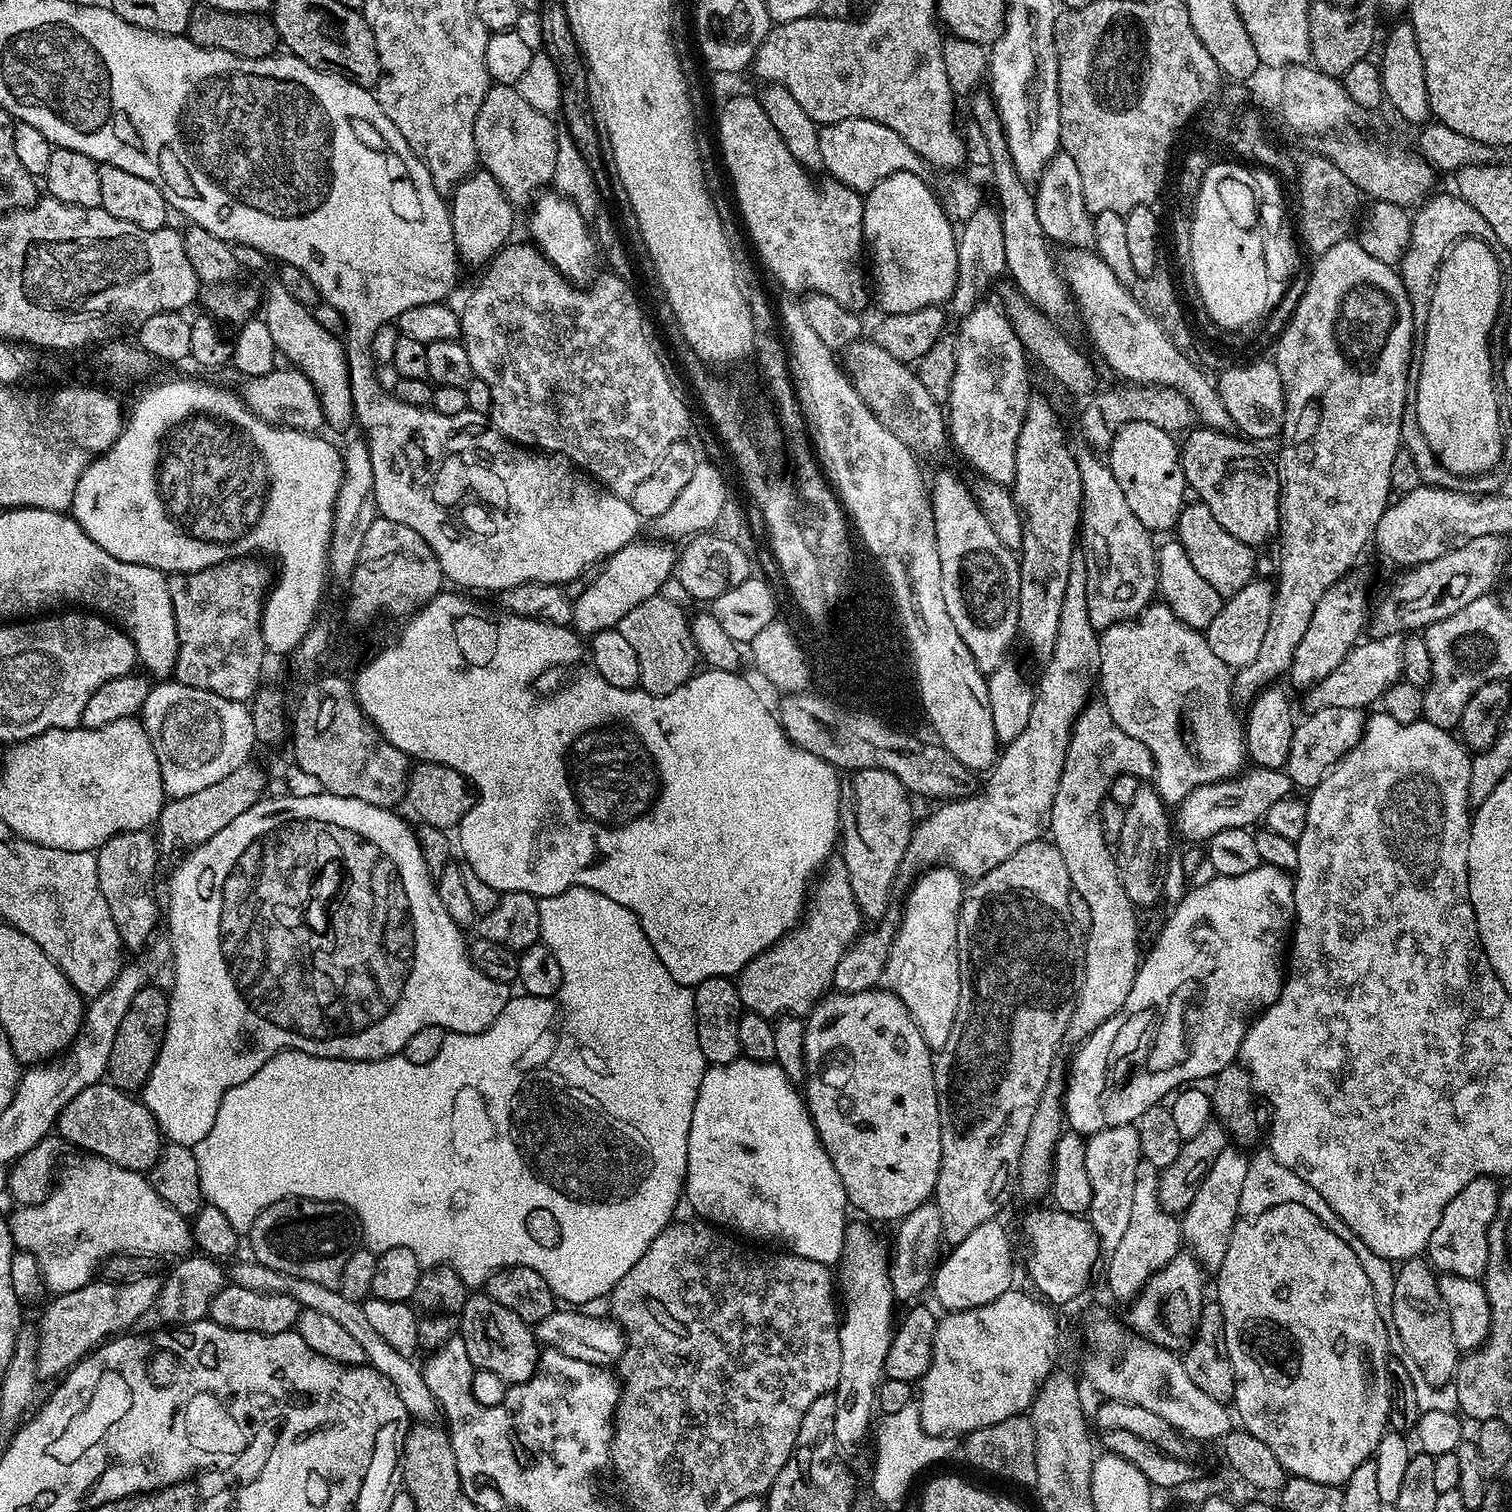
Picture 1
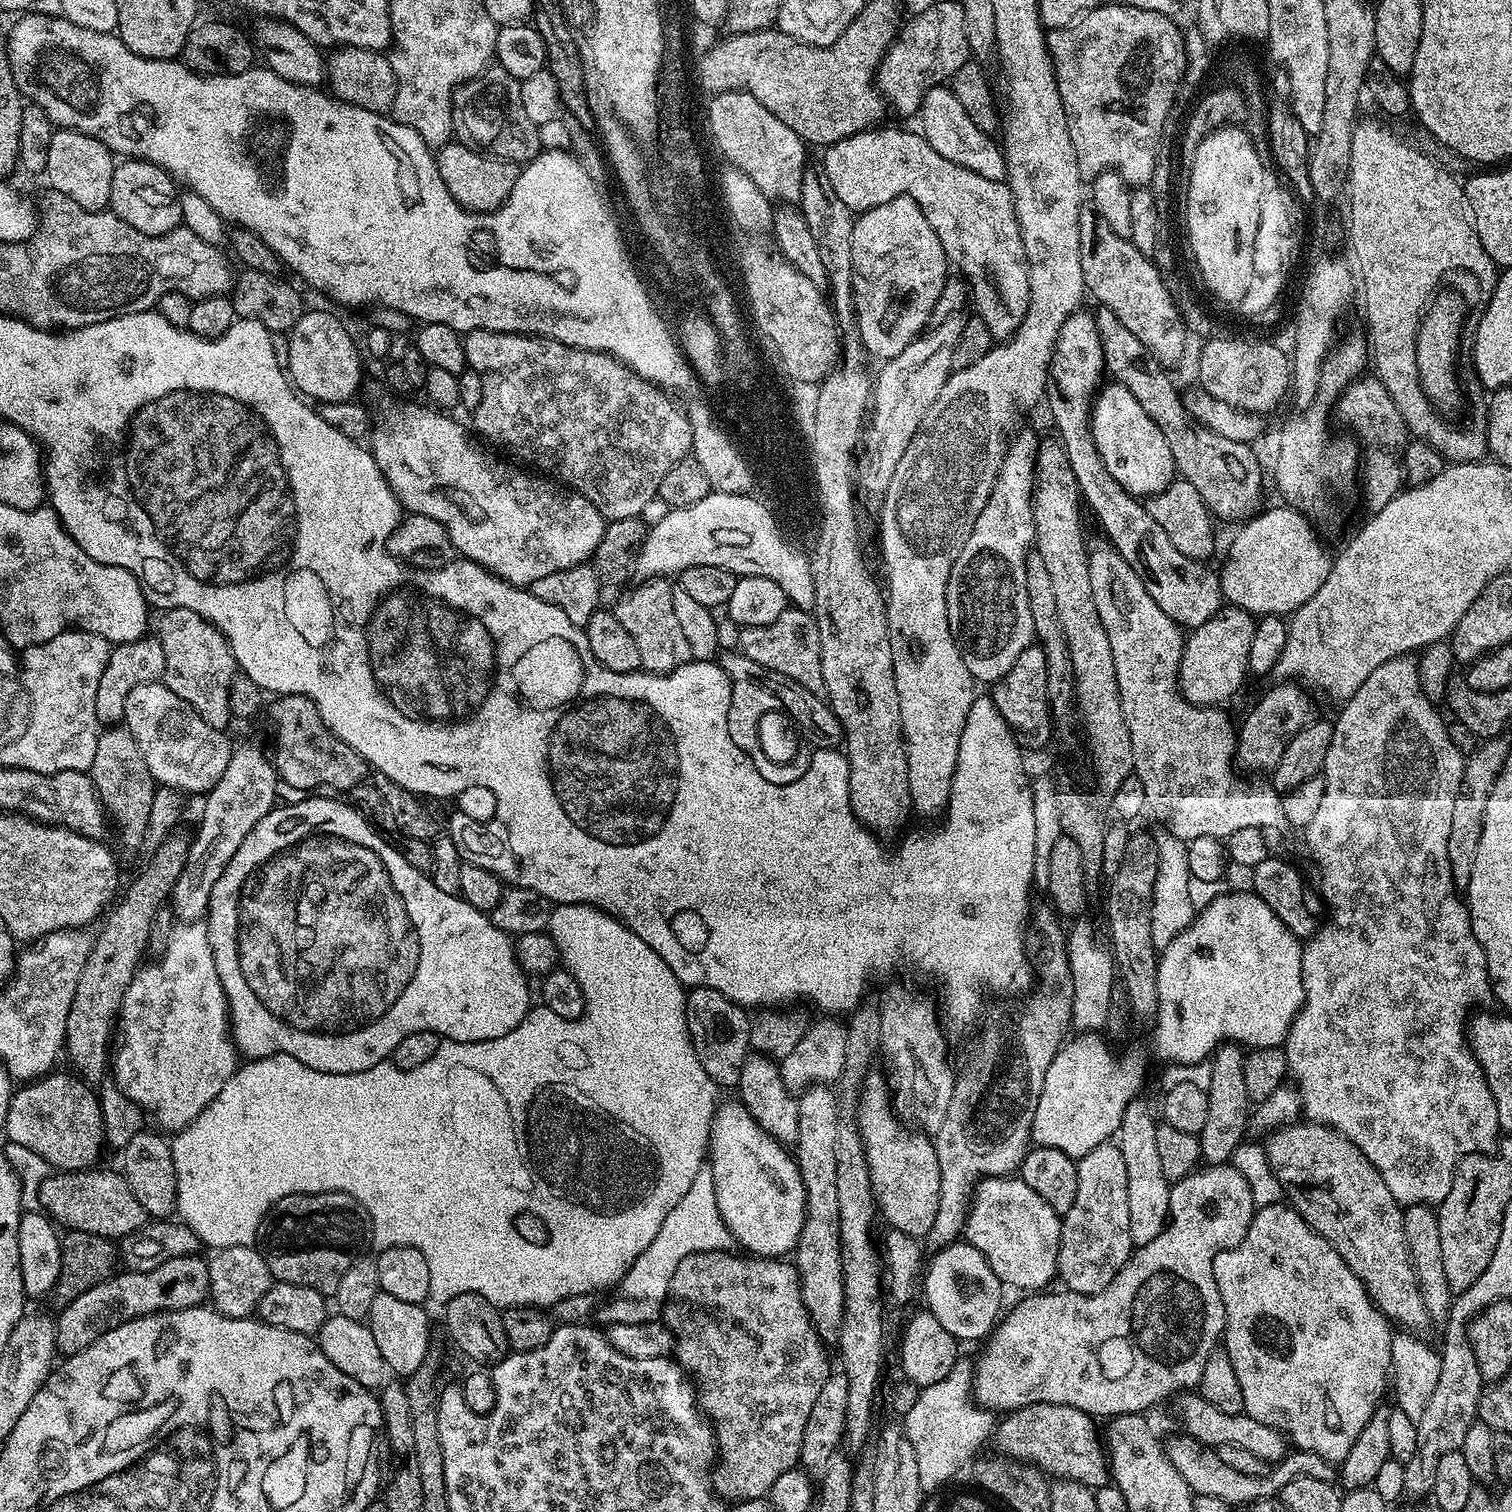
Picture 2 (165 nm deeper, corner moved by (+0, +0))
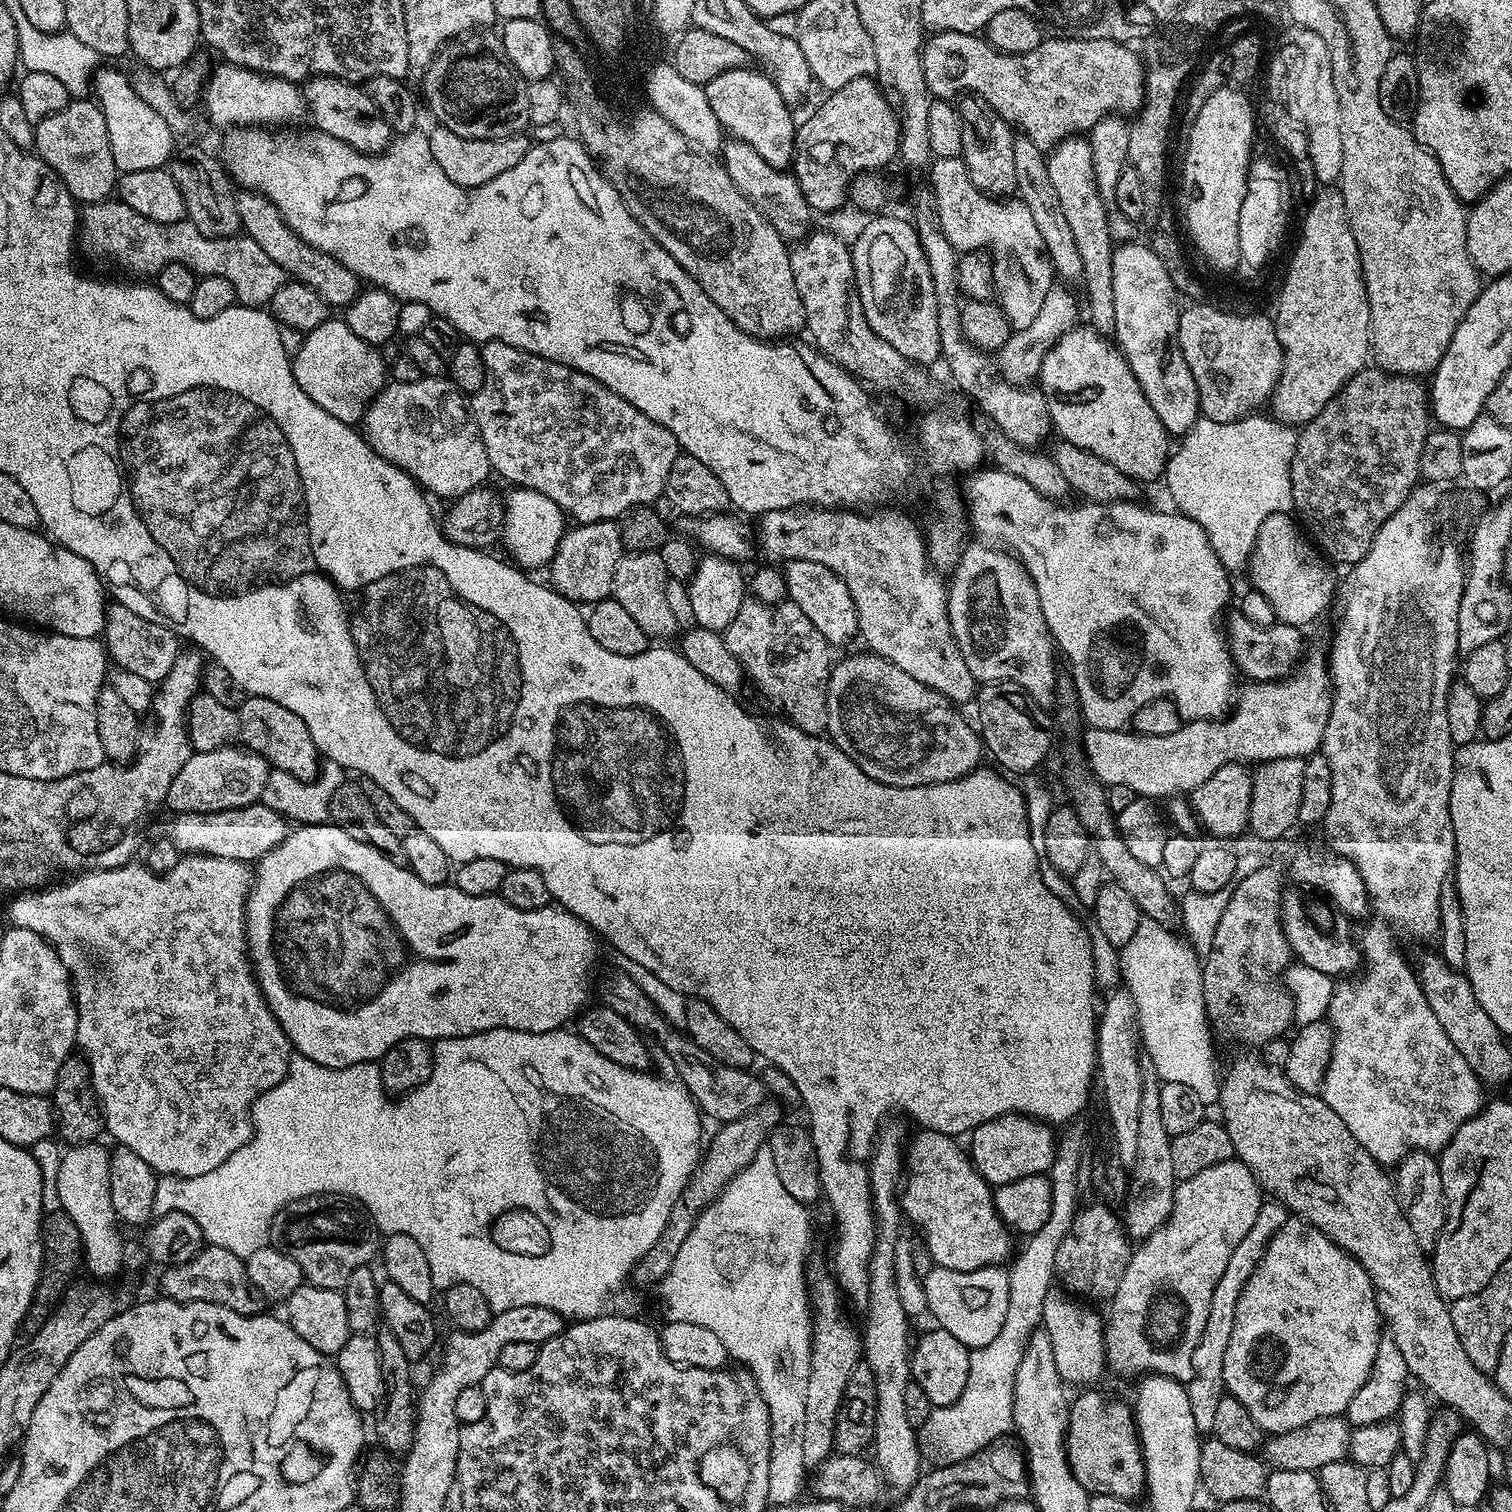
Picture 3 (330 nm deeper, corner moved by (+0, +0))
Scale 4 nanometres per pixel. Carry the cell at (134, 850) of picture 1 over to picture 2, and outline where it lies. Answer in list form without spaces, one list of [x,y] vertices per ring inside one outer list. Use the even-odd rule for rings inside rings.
[[[108,726],[98,738],[98,750],[94,750],[94,762],[90,769],[96,793],[104,805],[107,815],[120,823],[120,844],[124,848],[136,848],[145,843],[150,818],[150,806],[158,787],[155,778],[149,774],[130,730],[123,726]]]

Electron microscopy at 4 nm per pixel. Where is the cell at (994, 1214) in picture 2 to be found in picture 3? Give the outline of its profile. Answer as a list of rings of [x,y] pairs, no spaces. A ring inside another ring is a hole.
[[[929,1128],[917,1131],[917,1136],[906,1144],[906,1175],[899,1193],[903,1219],[920,1228],[922,1242],[930,1250],[935,1267],[948,1267],[956,1271],[974,1271],[1003,1265],[1011,1257],[1013,1233],[1006,1227],[996,1209],[993,1185],[988,1184],[972,1164],[971,1155],[956,1145],[951,1136]]]

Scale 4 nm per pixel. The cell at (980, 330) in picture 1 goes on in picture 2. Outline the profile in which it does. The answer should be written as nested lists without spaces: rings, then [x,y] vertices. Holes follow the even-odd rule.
[[[1030,430],[1022,431],[1020,437],[1017,439],[1015,437],[1009,443],[1007,451],[1004,453],[1003,464],[999,468],[1000,479],[994,486],[994,490],[990,494],[982,514],[978,514],[978,518],[974,522],[974,530],[970,530],[970,538],[966,538],[966,546],[962,546],[962,554],[958,554],[958,558],[954,562],[954,570],[950,570],[950,582],[946,586],[946,610],[948,611],[950,630],[952,631],[954,642],[970,670],[973,681],[976,682],[980,682],[980,680],[995,682],[1002,679],[1006,674],[1006,670],[1010,670],[1010,666],[1014,666],[1014,661],[1018,658],[1018,654],[1022,654],[1022,650],[1031,648],[1034,644],[1036,631],[1034,630],[1034,622],[1030,618],[1030,602],[1026,598],[1026,562],[1024,559],[1028,551],[1033,547],[1036,538],[1036,527],[1032,517],[1032,490],[1035,487],[1035,467],[1038,448],[1038,436],[1035,436]]]

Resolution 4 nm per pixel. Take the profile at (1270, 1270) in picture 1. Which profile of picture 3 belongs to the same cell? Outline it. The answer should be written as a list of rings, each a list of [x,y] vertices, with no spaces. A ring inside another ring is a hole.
[[[1290,1218],[1264,1247],[1264,1253],[1254,1274],[1250,1274],[1250,1278],[1238,1298],[1238,1306],[1234,1310],[1234,1334],[1230,1334],[1230,1346],[1226,1346],[1224,1387],[1227,1395],[1238,1398],[1238,1402],[1242,1402],[1242,1406],[1246,1406],[1246,1410],[1250,1410],[1250,1418],[1254,1418],[1254,1422],[1258,1422],[1261,1433],[1264,1434],[1289,1432],[1315,1420],[1324,1420],[1327,1416],[1339,1416],[1347,1413],[1350,1398],[1354,1398],[1354,1394],[1358,1394],[1358,1390],[1362,1390],[1362,1382],[1366,1382],[1366,1378],[1370,1374],[1370,1366],[1374,1366],[1374,1354],[1378,1354],[1378,1342],[1381,1335],[1382,1321],[1376,1305],[1376,1291],[1370,1282],[1368,1272],[1349,1252],[1344,1252],[1337,1244],[1330,1242],[1330,1238],[1319,1232],[1313,1224],[1308,1224],[1299,1218]]]

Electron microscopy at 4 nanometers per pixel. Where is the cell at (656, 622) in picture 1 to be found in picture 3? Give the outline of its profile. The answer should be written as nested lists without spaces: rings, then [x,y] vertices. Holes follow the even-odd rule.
[[[629,551],[621,555],[618,566],[614,570],[612,596],[634,617],[634,622],[642,626],[642,630],[652,642],[671,641],[668,639],[672,635],[675,637],[678,632],[674,613],[666,602],[666,582],[669,578],[659,551]]]

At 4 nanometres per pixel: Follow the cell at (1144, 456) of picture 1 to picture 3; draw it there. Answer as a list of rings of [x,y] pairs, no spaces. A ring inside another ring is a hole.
[[[1077,326],[1070,329],[1066,334],[1059,336],[1056,339],[1056,345],[1042,358],[1038,387],[1040,393],[1046,398],[1046,406],[1050,410],[1052,426],[1055,435],[1059,439],[1074,442],[1074,446],[1082,446],[1082,450],[1090,450],[1090,454],[1098,454],[1098,458],[1110,462],[1110,466],[1118,466],[1118,470],[1122,474],[1132,477],[1137,482],[1159,481],[1163,477],[1164,469],[1168,467],[1170,455],[1170,444],[1168,448],[1168,443],[1170,443],[1169,434],[1162,426],[1162,422],[1158,422],[1158,414],[1154,414],[1150,402],[1146,402],[1146,394],[1142,394],[1142,386],[1138,386],[1138,378],[1134,378],[1134,374],[1128,365],[1128,359],[1125,358],[1124,353],[1120,351],[1119,347],[1107,335],[1096,332],[1090,326]]]

